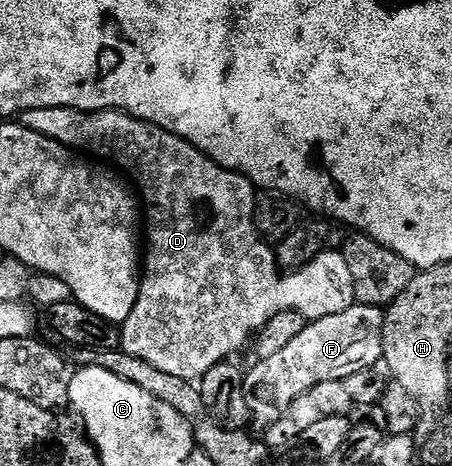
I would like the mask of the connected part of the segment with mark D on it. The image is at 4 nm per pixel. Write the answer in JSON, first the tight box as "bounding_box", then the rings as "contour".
{"bounding_box":[19,106,353,382],"contour":[[[63,106],[27,110],[20,113],[19,123],[78,154],[88,154],[110,165],[118,164],[126,172],[124,175],[137,183],[136,191],[143,201],[143,236],[149,241],[143,244],[141,285],[135,310],[131,310],[125,323],[120,325],[120,351],[131,354],[131,358],[141,358],[163,370],[163,374],[197,382],[207,370],[233,358],[275,314],[298,312],[305,321],[312,322],[331,314],[343,314],[343,310],[353,307],[351,270],[347,270],[340,251],[319,254],[319,258],[307,266],[283,274],[276,251],[257,231],[257,221],[253,218],[257,205],[254,184],[241,173],[222,168],[175,133],[145,120],[136,120],[125,112],[80,112]]]}

